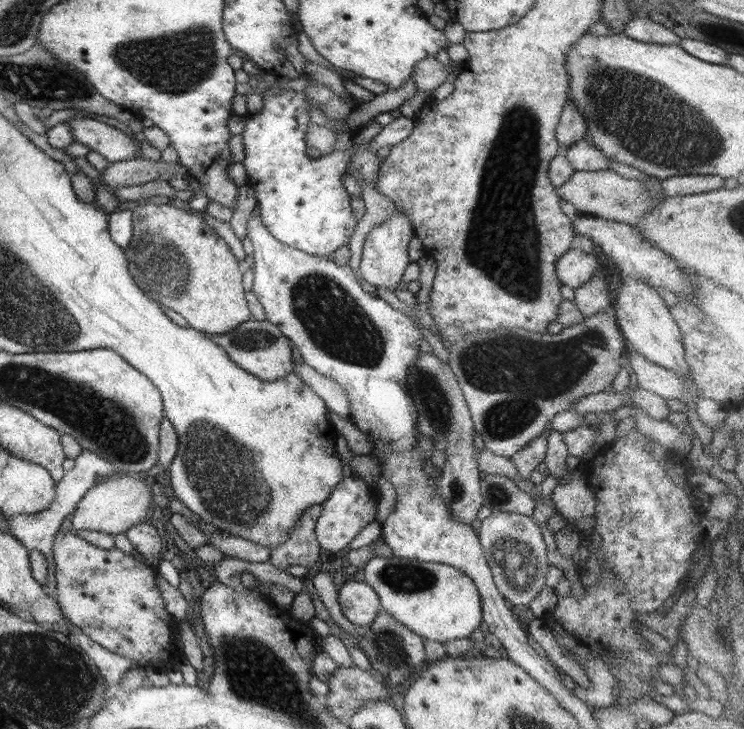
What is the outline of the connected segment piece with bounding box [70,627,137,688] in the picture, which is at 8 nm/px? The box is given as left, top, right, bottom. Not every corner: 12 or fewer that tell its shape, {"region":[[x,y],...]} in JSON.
{"region":[[78,627],[70,631],[100,669],[107,688],[120,684],[133,660],[102,648]]}

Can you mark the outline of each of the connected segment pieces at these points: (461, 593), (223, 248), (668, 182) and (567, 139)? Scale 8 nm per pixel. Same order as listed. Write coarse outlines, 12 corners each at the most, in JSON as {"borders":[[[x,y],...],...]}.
{"borders":[[[371,558],[360,578],[424,641],[482,622],[472,579],[447,564]],[[133,207],[134,283],[208,335],[253,319],[204,218]],[[718,175],[661,179],[666,197],[686,196],[724,187]],[[568,101],[556,127],[560,152],[587,134],[588,123]]]}

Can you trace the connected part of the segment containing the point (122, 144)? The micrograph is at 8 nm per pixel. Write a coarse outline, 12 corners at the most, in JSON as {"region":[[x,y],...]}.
{"region":[[88,117],[66,120],[75,142],[113,163],[134,158],[140,143]]}

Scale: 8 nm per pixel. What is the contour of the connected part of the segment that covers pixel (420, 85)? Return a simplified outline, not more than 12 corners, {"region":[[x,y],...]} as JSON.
{"region":[[435,56],[420,59],[412,76],[417,90],[432,96],[449,79]]}

